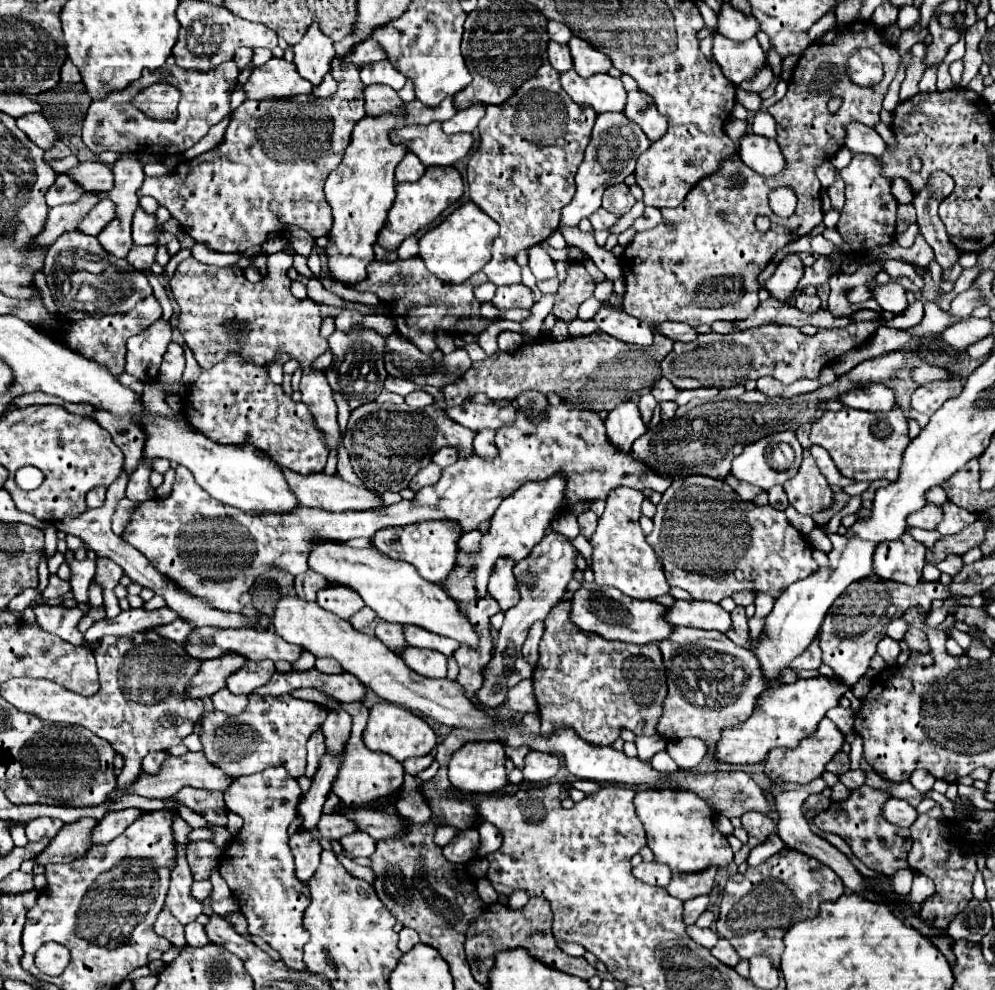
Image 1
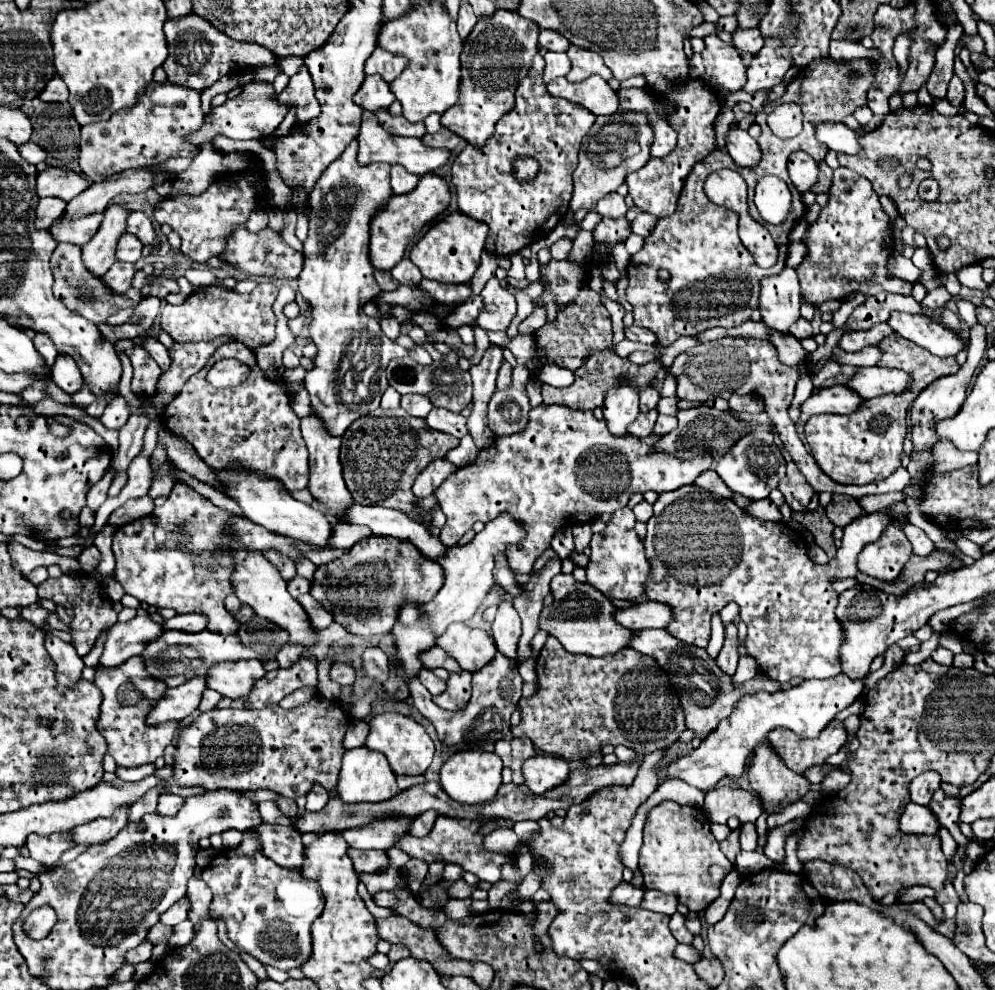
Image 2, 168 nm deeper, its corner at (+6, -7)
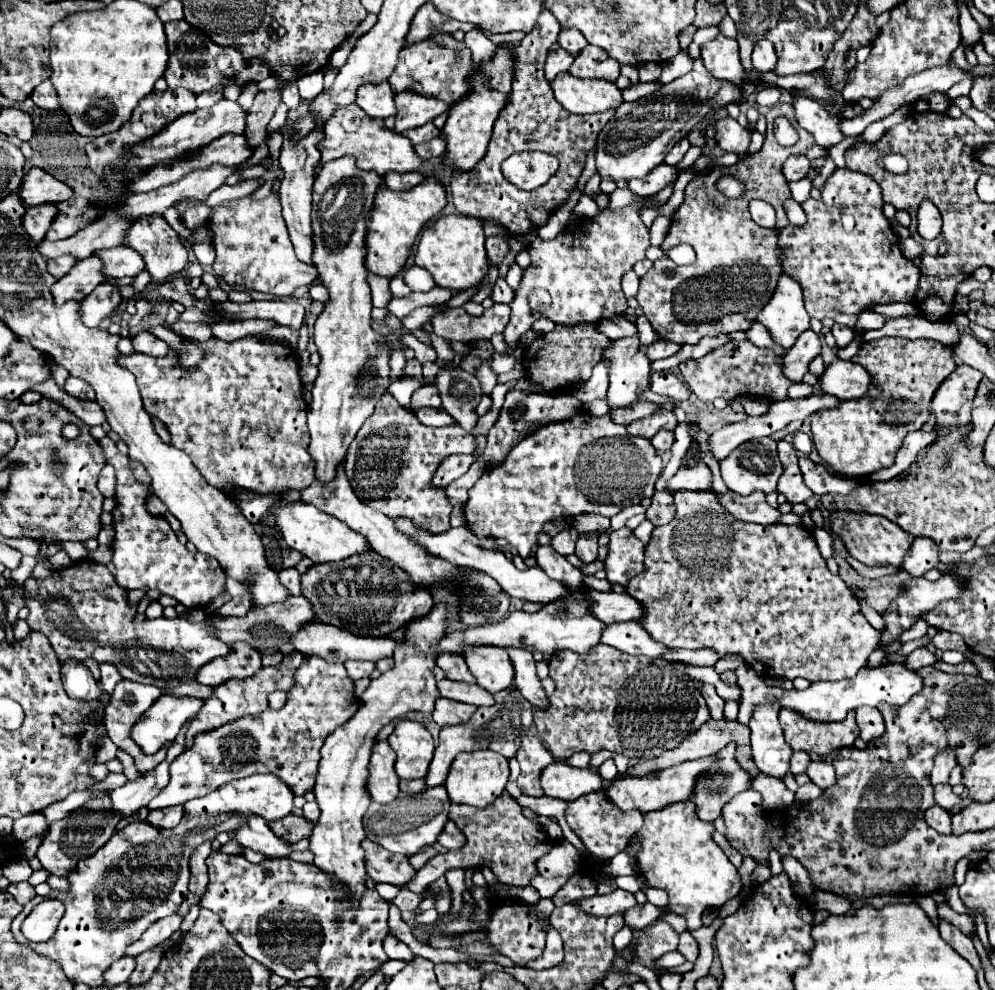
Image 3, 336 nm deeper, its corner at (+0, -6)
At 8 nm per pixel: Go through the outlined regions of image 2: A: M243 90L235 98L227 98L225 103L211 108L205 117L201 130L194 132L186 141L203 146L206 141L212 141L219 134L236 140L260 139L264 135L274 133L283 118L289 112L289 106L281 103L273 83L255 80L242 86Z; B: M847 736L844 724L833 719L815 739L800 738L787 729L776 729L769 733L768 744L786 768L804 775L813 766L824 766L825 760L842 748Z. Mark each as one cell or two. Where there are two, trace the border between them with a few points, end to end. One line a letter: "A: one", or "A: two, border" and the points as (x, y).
A: one
B: one

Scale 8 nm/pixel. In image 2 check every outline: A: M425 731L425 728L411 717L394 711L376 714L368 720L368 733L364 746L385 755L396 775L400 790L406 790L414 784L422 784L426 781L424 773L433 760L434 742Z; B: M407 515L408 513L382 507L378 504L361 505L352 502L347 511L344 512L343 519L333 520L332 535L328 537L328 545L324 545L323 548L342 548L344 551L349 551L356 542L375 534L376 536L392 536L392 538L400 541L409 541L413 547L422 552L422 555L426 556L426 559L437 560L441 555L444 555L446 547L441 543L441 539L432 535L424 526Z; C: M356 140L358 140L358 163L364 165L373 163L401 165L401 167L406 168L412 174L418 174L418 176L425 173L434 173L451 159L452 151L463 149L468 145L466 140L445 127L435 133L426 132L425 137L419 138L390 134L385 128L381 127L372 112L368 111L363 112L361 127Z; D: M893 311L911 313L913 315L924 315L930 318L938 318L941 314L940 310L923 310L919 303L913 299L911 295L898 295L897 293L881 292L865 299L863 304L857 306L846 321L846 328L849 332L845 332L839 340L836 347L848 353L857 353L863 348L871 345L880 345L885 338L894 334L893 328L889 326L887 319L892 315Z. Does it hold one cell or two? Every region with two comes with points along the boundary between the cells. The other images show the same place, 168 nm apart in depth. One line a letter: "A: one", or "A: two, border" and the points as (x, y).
A: two, border (423, 774), (409, 774), (396, 775)
B: two, border (341, 519), (365, 525), (372, 533)
C: two, border (423, 137), (422, 140), (427, 145), (444, 147), (451, 151)
D: two, border (886, 322), (876, 322), (867, 328), (849, 330)

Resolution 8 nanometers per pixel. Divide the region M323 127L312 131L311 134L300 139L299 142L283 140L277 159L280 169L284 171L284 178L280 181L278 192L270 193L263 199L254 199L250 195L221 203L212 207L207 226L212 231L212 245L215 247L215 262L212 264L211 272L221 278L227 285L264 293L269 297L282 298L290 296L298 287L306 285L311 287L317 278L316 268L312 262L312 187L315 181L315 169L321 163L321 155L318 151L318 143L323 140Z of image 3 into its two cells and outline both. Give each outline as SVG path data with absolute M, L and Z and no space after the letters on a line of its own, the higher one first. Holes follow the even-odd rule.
M323 127L312 131L311 134L300 139L299 142L290 142L289 139L283 140L282 149L280 149L277 159L280 169L284 171L284 178L280 181L278 188L278 198L280 198L280 206L284 222L286 223L288 234L290 235L295 256L302 263L312 264L312 187L315 181L315 169L321 163L321 155L318 151L318 143L323 140Z
M273 191L263 199L254 199L250 194L228 203L215 205L212 209L206 224L212 231L212 245L217 254L210 269L216 277L231 287L257 291L258 294L264 293L269 297L273 295L273 298L287 297L298 287L314 285L313 282L317 278L316 268L313 263L302 263L295 256L277 193Z

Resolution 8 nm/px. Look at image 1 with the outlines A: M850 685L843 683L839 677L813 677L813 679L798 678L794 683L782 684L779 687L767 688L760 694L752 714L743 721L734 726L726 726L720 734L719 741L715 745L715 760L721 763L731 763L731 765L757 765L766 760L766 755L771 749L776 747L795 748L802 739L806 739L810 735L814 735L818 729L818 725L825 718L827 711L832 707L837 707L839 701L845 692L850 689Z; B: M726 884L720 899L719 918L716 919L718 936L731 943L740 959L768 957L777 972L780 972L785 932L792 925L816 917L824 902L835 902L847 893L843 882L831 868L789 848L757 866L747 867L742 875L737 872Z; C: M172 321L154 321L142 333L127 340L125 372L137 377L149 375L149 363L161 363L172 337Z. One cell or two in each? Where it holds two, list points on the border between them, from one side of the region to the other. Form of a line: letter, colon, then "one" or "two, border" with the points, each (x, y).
A: one
B: one
C: one

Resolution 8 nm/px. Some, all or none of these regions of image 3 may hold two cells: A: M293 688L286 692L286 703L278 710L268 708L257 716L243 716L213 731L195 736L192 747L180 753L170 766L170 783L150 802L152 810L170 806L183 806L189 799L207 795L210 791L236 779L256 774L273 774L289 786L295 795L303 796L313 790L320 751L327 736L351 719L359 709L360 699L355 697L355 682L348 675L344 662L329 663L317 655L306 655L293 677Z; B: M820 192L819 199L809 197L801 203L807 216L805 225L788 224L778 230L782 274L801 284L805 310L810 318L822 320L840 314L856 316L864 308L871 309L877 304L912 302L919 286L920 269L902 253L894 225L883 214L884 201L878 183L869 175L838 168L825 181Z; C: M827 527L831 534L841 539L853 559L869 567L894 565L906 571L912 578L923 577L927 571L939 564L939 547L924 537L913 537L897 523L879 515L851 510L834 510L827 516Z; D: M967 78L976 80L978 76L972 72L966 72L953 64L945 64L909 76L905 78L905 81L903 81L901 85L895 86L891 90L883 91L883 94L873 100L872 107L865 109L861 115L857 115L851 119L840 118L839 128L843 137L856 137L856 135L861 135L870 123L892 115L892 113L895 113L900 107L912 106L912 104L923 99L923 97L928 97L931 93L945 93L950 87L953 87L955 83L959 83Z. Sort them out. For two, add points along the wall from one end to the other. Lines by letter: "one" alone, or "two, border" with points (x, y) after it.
A: one
B: one
C: two, border (916, 538), (910, 544), (900, 566)
D: one

